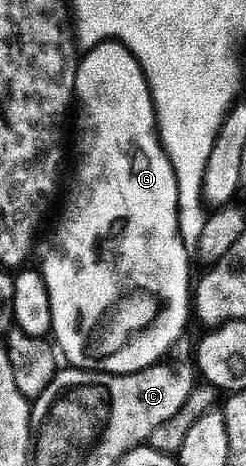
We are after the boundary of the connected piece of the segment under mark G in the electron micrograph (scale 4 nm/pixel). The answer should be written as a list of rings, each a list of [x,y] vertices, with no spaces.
[[[100,41],[100,43],[92,46],[86,53],[89,54],[87,54],[86,57],[84,54],[77,62],[77,78],[75,79],[75,87],[73,88],[75,113],[77,109],[77,138],[73,141],[73,153],[77,156],[77,162],[73,165],[73,174],[70,175],[69,186],[65,189],[65,202],[61,205],[61,218],[58,219],[57,226],[54,227],[53,234],[49,237],[49,246],[41,253],[39,272],[42,279],[45,281],[45,286],[47,287],[49,298],[51,299],[51,319],[53,320],[51,337],[55,342],[56,348],[59,350],[60,356],[64,358],[64,360],[66,357],[66,359],[69,360],[66,362],[68,362],[70,366],[79,369],[100,369],[102,373],[123,373],[134,369],[146,369],[149,365],[158,364],[158,362],[164,358],[161,356],[163,356],[164,353],[180,339],[181,332],[184,331],[185,324],[188,323],[189,317],[191,321],[191,281],[189,285],[189,257],[191,261],[191,253],[190,250],[186,249],[183,239],[177,230],[177,180],[175,179],[175,171],[171,167],[169,157],[165,153],[164,147],[161,145],[161,139],[157,131],[157,118],[153,111],[153,100],[149,94],[149,84],[143,75],[143,71],[139,67],[139,63],[129,54],[127,46],[120,45],[118,41]]]

